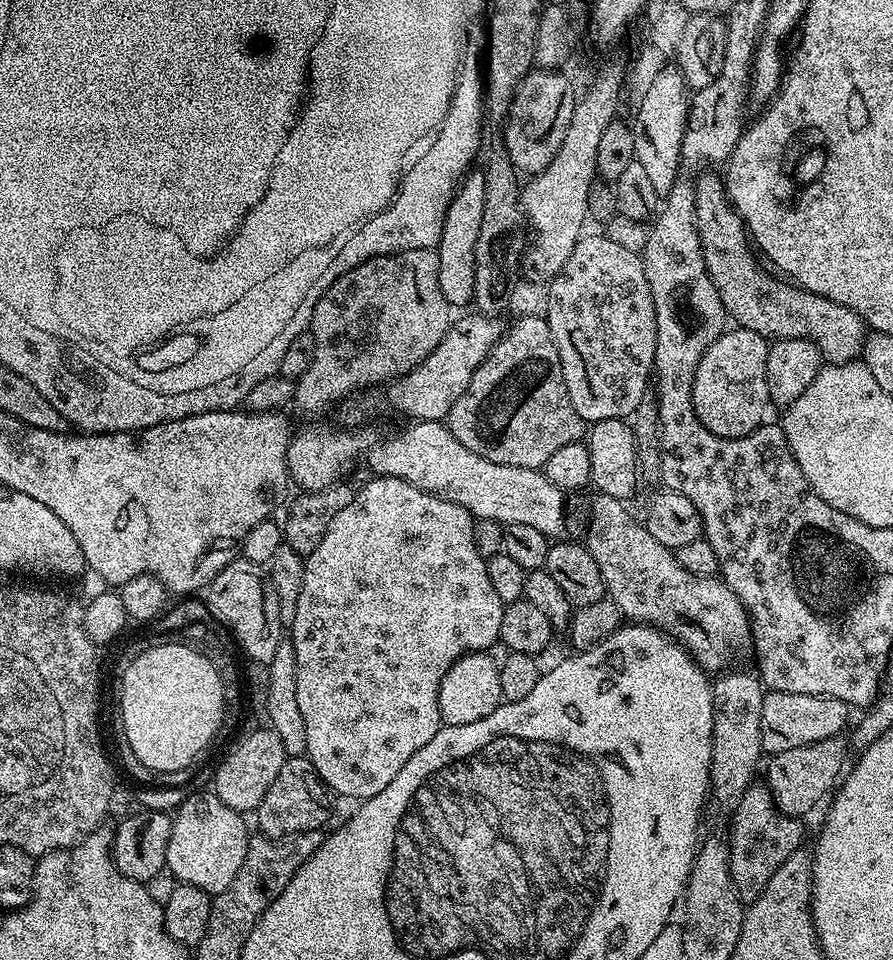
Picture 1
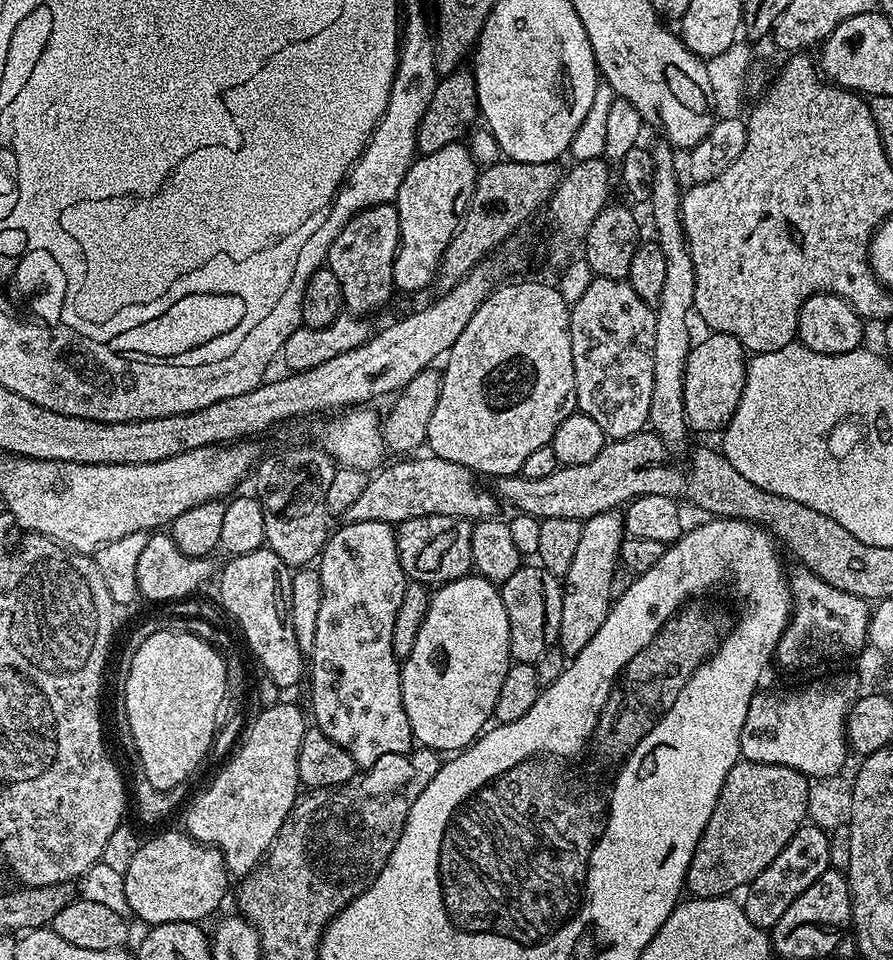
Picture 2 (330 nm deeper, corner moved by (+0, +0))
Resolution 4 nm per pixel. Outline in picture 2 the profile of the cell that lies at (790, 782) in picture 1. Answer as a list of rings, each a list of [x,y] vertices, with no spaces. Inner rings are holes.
[[[741,759],[730,774],[726,774],[726,782],[722,782],[722,794],[718,794],[714,814],[710,814],[710,822],[706,822],[706,830],[694,850],[694,858],[690,858],[688,873],[684,875],[685,889],[698,900],[728,896],[747,889],[748,884],[758,878],[758,874],[762,874],[778,854],[782,854],[786,842],[790,842],[790,838],[794,838],[796,831],[809,819],[809,787],[809,777],[790,766]]]

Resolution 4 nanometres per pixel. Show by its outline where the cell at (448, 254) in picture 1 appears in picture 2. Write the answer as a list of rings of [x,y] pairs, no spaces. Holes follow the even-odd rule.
[[[460,142],[442,146],[442,150],[434,150],[434,154],[423,154],[413,160],[406,178],[402,178],[402,186],[394,201],[400,223],[400,248],[396,251],[394,262],[394,282],[399,291],[420,292],[427,284],[429,287],[435,281],[442,254],[446,246],[450,246],[450,238],[454,238],[454,234],[460,231],[460,221],[476,189],[477,175],[478,165],[472,157],[472,151]]]

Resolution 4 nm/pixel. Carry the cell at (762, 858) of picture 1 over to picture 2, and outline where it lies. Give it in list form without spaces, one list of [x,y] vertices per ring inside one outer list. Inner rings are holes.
[[[804,823],[796,831],[794,838],[786,842],[782,854],[778,854],[778,858],[774,858],[774,862],[770,862],[770,866],[766,866],[766,870],[762,870],[762,874],[758,874],[758,878],[754,878],[748,884],[743,893],[745,896],[742,896],[746,918],[750,918],[754,926],[771,930],[778,918],[782,918],[782,914],[790,910],[790,902],[794,902],[794,898],[798,898],[802,890],[814,886],[814,882],[818,882],[818,878],[822,878],[822,874],[828,871],[833,860],[829,833],[816,823]]]

